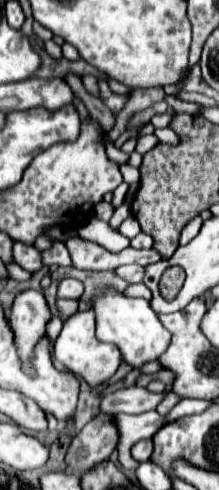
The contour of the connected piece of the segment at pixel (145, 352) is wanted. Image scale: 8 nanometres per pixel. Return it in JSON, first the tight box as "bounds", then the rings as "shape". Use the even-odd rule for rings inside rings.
{"bounds":[91,287,171,369],"shape":[[[101,287],[95,291],[91,307],[97,317],[97,339],[115,343],[123,355],[123,359],[139,369],[147,361],[159,359],[159,355],[167,349],[171,333],[161,325],[149,301],[143,297],[129,297],[115,287]]]}

